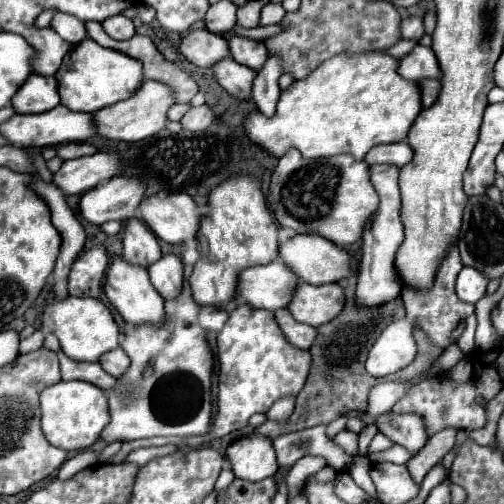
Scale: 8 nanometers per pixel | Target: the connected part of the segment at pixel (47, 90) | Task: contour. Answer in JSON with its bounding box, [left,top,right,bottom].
[12,73,60,113]

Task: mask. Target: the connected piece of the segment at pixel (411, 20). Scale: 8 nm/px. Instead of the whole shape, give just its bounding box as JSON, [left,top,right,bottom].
[402,17,424,39]

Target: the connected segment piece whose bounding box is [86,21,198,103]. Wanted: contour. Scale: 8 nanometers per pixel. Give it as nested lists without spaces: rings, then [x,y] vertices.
[[[88,21],[88,23],[86,23],[86,31],[88,31],[88,35],[90,35],[96,43],[100,43],[102,47],[110,47],[110,49],[114,49],[114,51],[120,51],[120,53],[124,53],[124,55],[132,57],[132,59],[138,59],[138,61],[144,65],[142,81],[160,81],[160,83],[168,85],[168,87],[172,89],[172,97],[174,97],[174,101],[176,101],[176,103],[190,103],[190,99],[198,93],[198,85],[196,85],[196,81],[194,81],[188,73],[184,73],[180,67],[176,67],[172,61],[164,59],[164,55],[156,49],[156,45],[152,43],[152,39],[150,39],[150,37],[134,35],[132,39],[116,41],[116,39],[112,39],[112,37],[108,37],[108,35],[104,33],[102,25],[100,25],[100,23],[96,23],[96,21]]]

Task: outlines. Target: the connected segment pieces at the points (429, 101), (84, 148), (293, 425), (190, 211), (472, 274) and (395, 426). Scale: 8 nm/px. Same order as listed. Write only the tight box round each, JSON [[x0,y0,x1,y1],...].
[[418,79,442,107],[56,143,98,159],[254,273,406,439],[138,191,200,243],[456,267,488,303],[376,413,428,453]]

